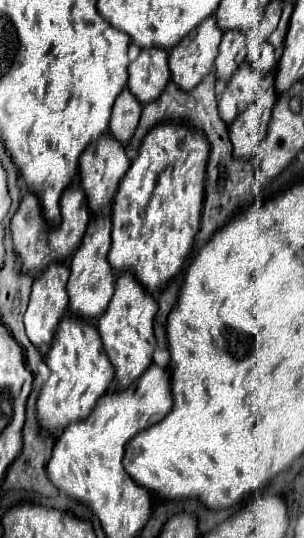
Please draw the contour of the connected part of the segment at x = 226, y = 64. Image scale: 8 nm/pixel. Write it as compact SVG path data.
M226 31L224 39L220 43L218 49L218 57L216 57L216 75L218 75L218 83L226 83L230 79L230 75L236 71L238 63L244 61L244 53L246 49L242 49L242 43L238 43L238 31Z

